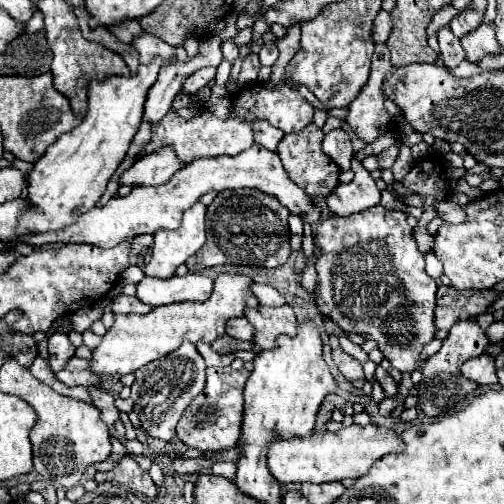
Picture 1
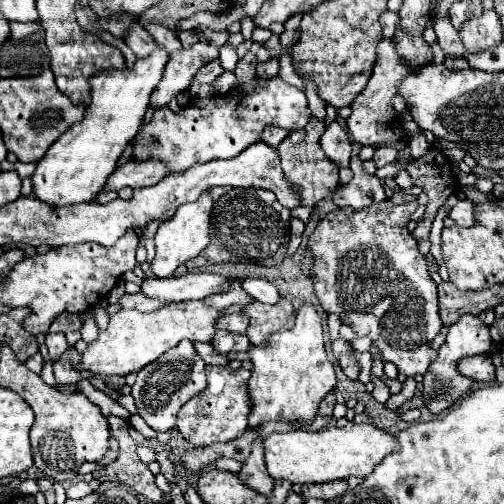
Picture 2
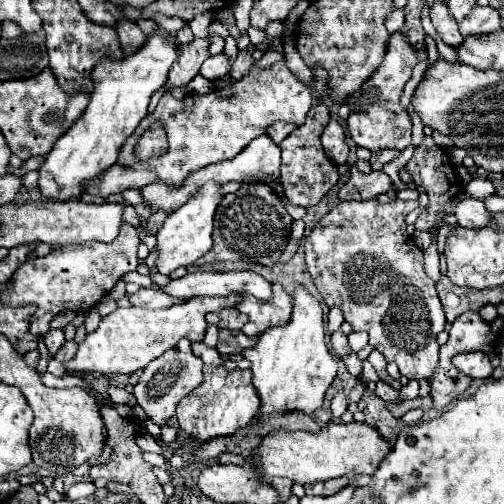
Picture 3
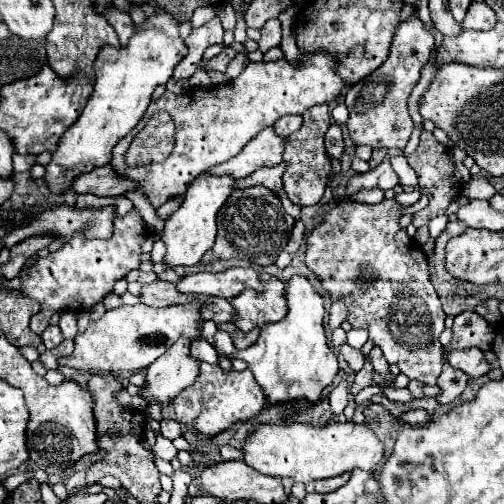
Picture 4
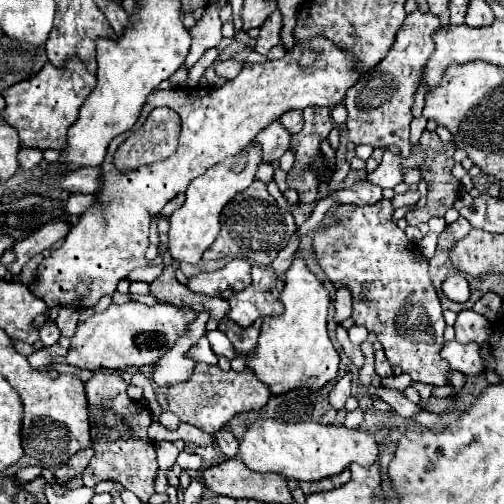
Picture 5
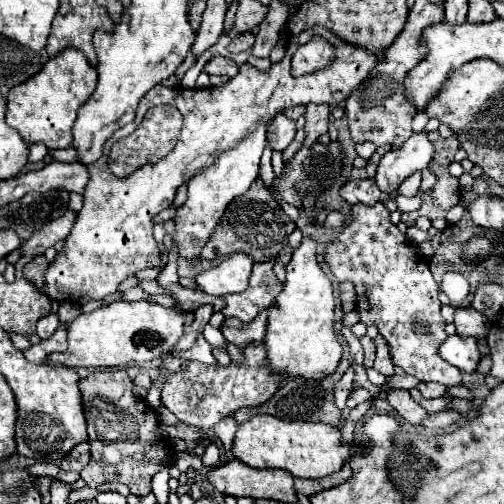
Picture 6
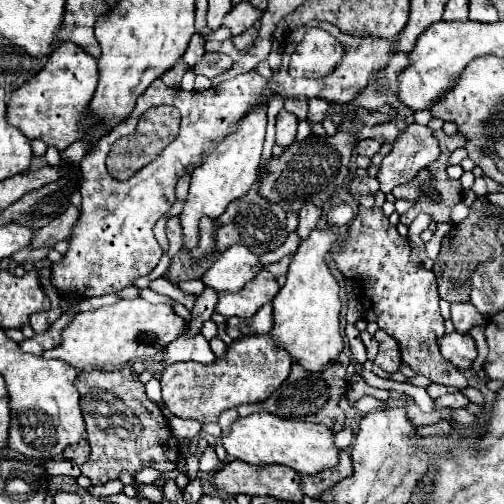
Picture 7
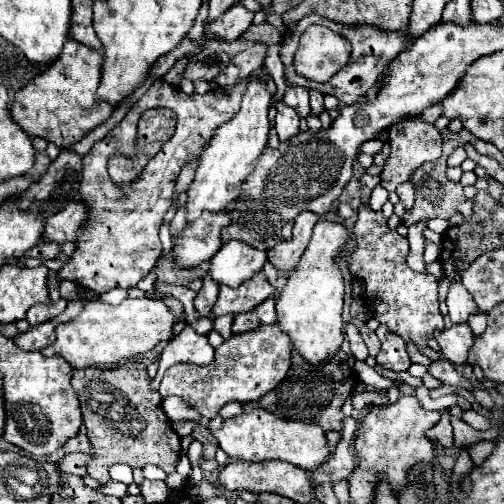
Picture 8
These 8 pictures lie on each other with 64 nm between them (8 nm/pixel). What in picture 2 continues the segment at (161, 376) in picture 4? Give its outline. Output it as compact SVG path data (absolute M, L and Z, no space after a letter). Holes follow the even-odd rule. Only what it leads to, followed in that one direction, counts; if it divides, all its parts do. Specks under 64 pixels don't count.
M184 339L179 344L166 351L160 360L154 364L148 364L148 368L142 368L138 372L138 378L132 386L132 396L136 400L138 414L144 418L144 422L156 430L156 432L168 432L176 426L178 410L196 394L204 390L206 376L202 368L202 358L196 354L193 343Z

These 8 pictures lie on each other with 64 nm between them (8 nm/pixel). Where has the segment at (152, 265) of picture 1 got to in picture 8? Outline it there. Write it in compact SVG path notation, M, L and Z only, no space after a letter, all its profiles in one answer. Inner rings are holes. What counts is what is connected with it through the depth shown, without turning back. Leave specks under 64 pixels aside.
M256 76L252 78L242 98L242 106L238 114L216 130L210 146L202 152L194 182L190 184L190 190L188 190L188 202L186 202L188 224L194 222L204 210L208 212L226 210L226 206L242 194L240 184L252 174L254 160L262 154L268 142L268 130L270 130L268 108L270 108L270 94L266 92L266 84L262 82L262 78Z

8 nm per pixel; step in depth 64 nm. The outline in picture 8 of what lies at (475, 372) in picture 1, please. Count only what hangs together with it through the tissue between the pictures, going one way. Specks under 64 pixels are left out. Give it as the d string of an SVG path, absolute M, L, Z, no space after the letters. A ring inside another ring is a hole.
M456 324L452 328L436 332L434 338L436 338L444 358L448 358L454 366L468 364L468 352L470 352L472 340L474 340L468 324Z

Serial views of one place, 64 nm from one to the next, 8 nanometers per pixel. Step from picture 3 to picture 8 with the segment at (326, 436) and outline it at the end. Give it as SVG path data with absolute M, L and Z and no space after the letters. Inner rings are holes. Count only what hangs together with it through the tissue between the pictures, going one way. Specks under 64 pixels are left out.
M252 410L242 412L240 416L226 420L222 428L216 432L218 446L230 456L246 462L266 462L266 460L282 460L290 462L298 468L314 470L326 462L330 456L326 434L316 424L304 424L304 422L292 422L282 420L274 414L268 414L264 410Z

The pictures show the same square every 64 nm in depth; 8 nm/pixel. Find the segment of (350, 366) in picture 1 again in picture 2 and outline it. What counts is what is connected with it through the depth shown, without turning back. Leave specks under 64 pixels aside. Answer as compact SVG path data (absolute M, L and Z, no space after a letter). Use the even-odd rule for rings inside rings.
M338 338L336 342L332 342L332 352L340 364L340 368L344 370L344 374L350 378L350 380L356 380L358 374L360 374L360 366L354 358L354 352L350 350L350 344L342 338Z

